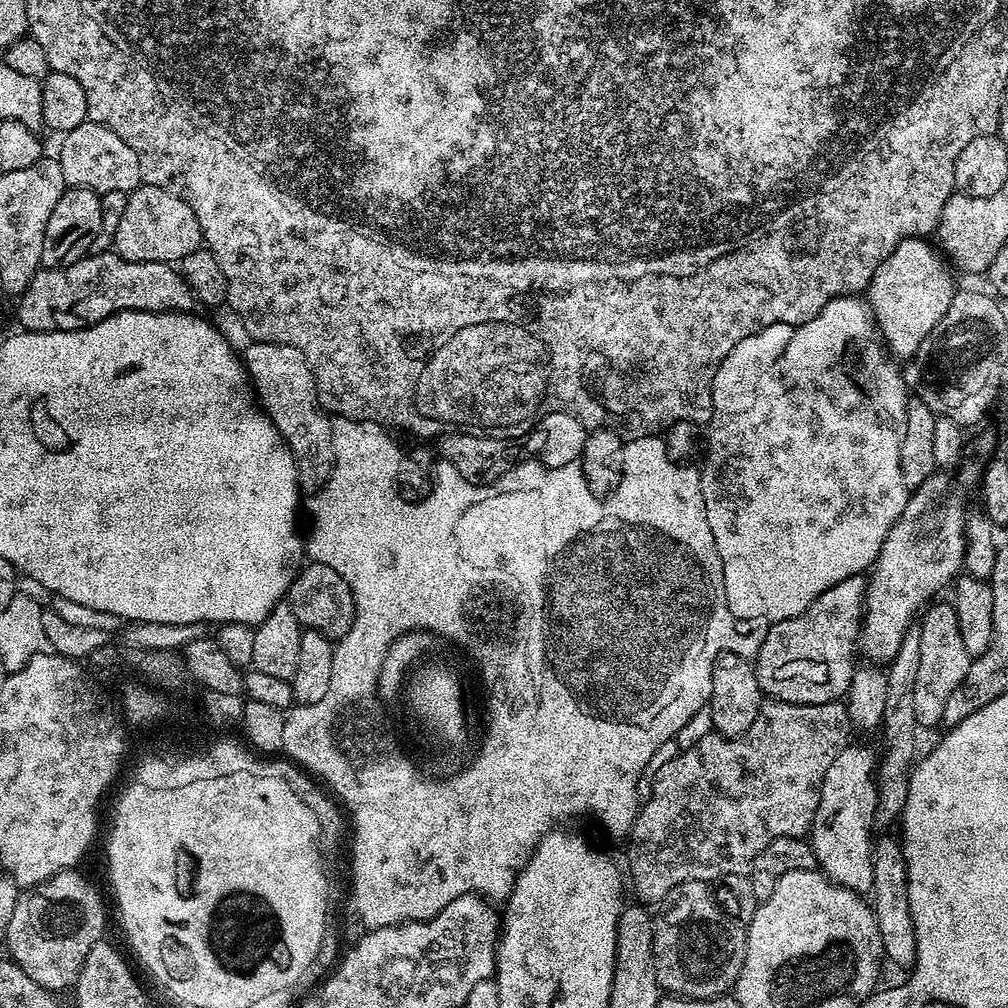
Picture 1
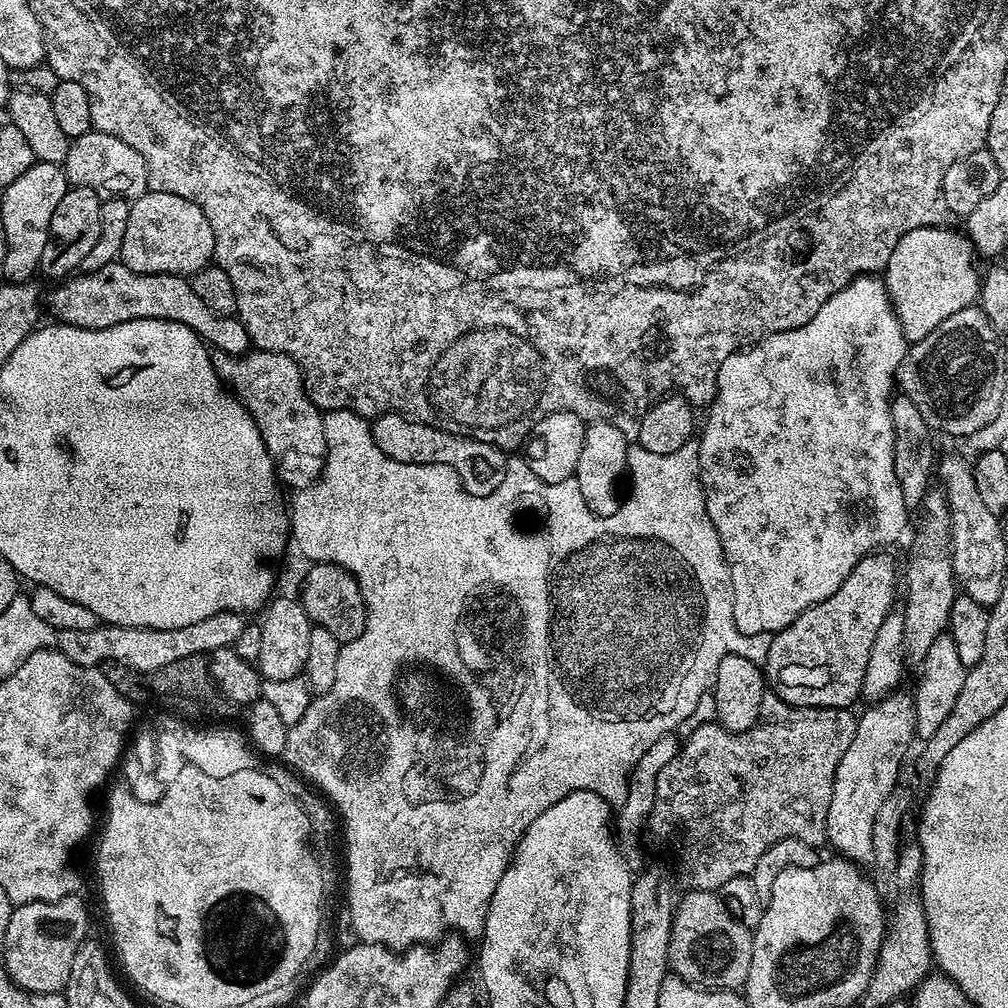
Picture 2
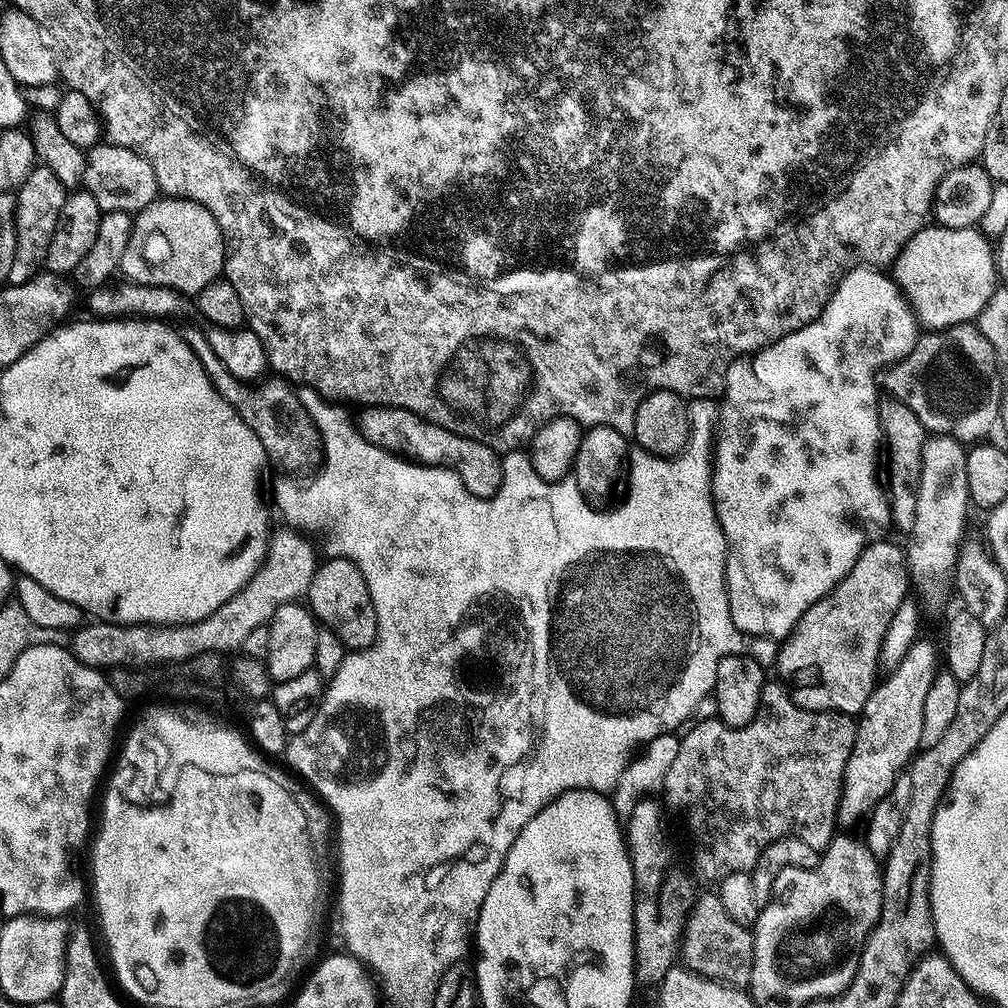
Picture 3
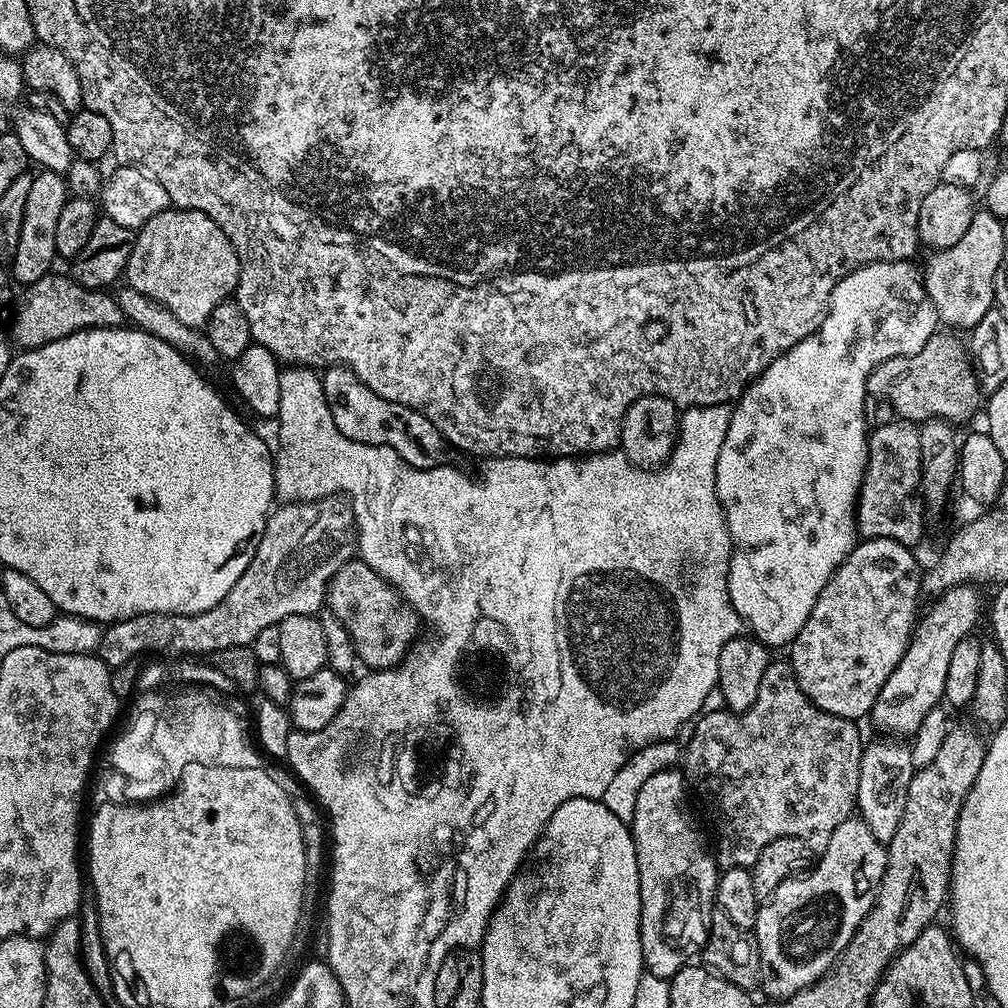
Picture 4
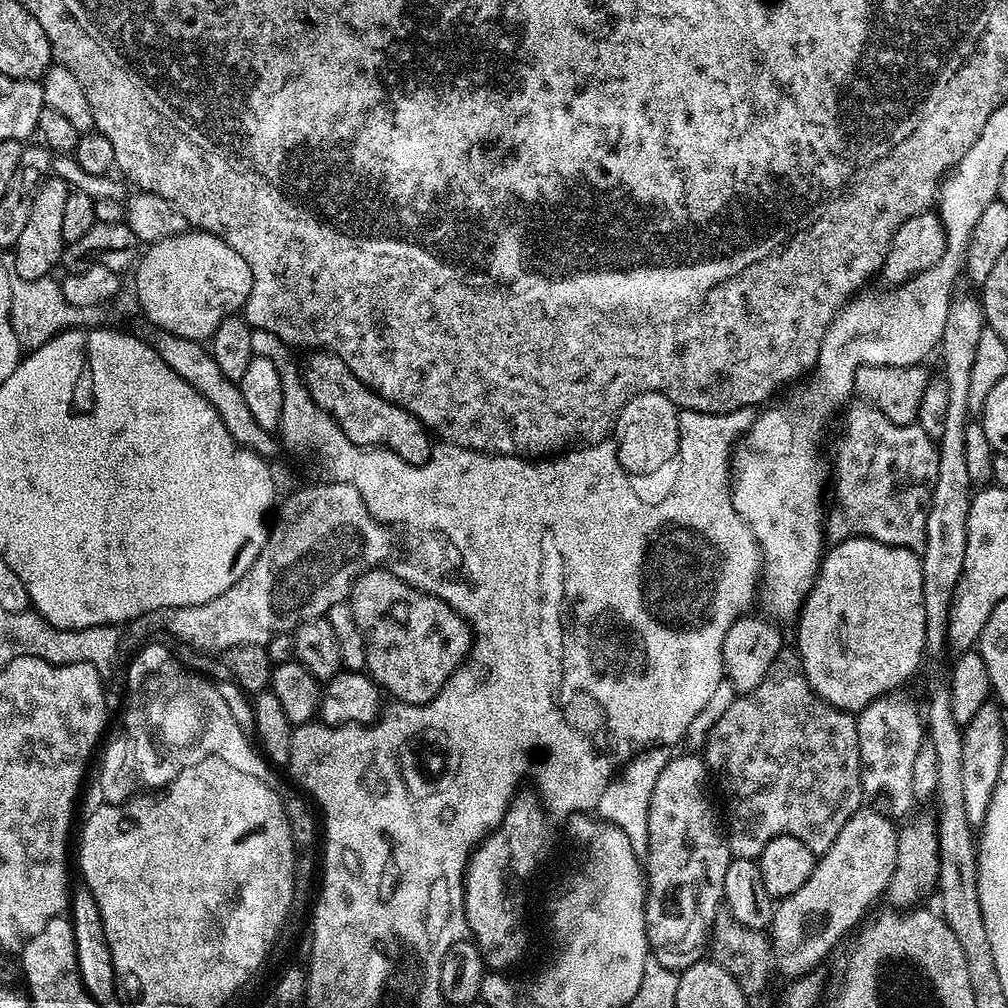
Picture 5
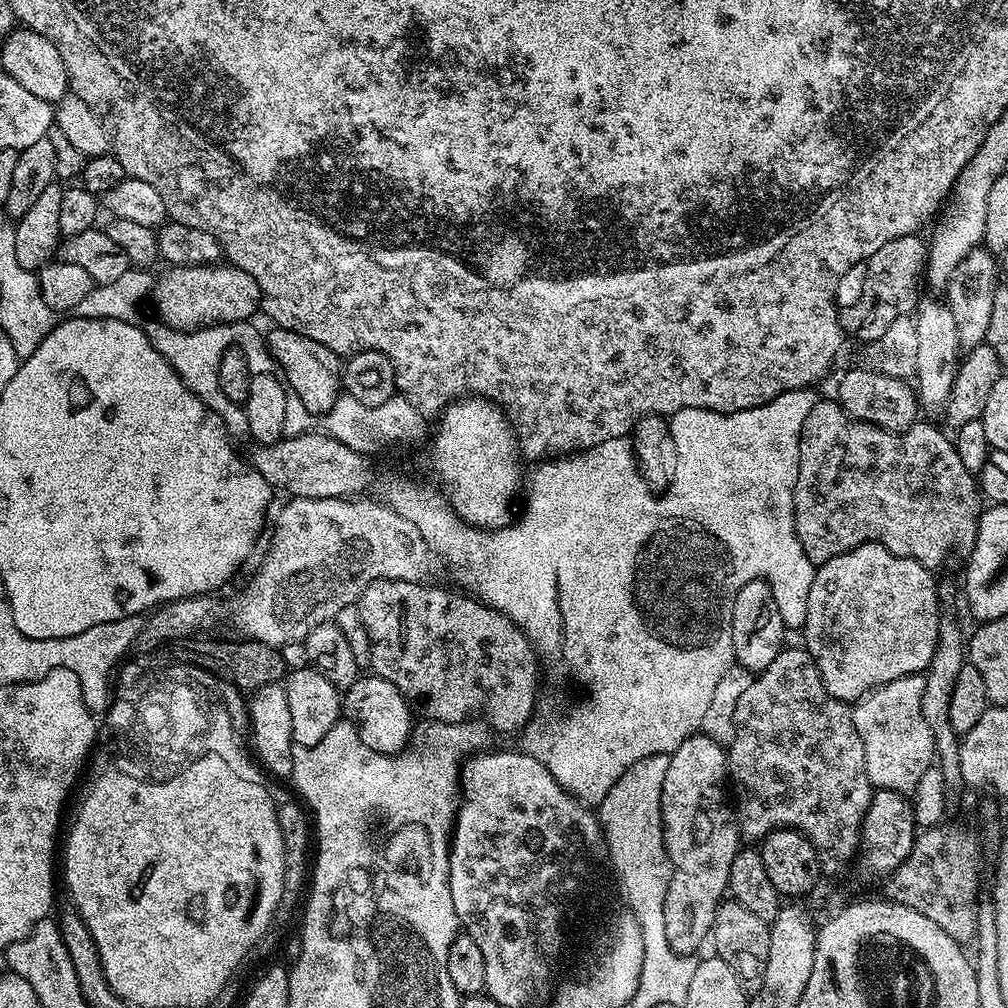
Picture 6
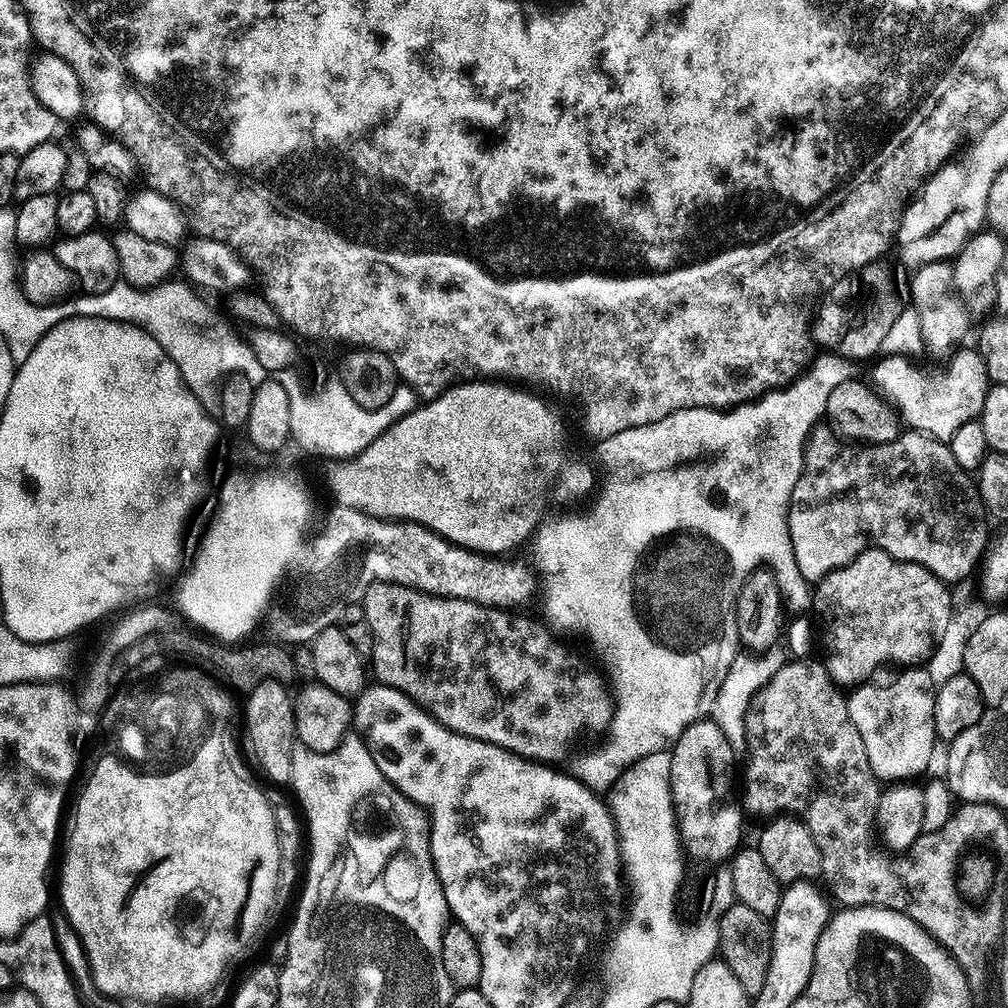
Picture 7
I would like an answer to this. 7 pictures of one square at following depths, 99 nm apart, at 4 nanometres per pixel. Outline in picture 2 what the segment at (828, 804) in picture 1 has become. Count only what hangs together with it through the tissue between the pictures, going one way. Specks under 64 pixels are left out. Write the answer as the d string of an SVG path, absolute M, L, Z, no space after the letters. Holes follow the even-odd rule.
M897 690L882 701L868 706L864 713L859 713L854 730L854 742L842 754L842 762L838 762L838 770L834 774L834 794L830 798L830 810L826 814L826 840L837 848L839 855L857 865L871 865L875 861L874 854L874 822L878 818L878 810L882 810L882 802L890 798L890 794L898 787L896 780L900 776L900 759L904 756L904 747L916 736L916 719L912 696Z

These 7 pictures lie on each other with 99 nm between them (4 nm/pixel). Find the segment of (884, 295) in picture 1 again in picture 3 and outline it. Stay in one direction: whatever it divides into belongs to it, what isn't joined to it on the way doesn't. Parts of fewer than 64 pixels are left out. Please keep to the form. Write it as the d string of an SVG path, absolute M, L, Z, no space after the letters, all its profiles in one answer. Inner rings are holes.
M925 226L918 229L914 238L910 238L910 242L897 254L890 272L905 299L911 304L917 321L928 330L953 328L955 324L967 324L975 321L986 306L986 302L990 302L990 298L996 293L998 287L994 244L979 227Z

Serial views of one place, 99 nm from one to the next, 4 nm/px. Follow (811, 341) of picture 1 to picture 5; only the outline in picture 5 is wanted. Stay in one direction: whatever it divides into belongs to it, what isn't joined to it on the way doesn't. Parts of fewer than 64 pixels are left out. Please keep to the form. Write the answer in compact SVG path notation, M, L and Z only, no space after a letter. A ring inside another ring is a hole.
M936 265L930 269L932 272L928 269L920 272L928 284L913 276L910 280L916 288L932 288L932 304L928 304L928 300L912 304L912 296L908 296L904 316L900 316L900 308L896 308L900 292L894 286L884 290L886 292L864 290L849 299L822 338L816 367L810 376L812 381L808 384L808 401L800 416L784 408L765 407L765 412L753 419L733 451L732 505L742 522L750 526L760 547L762 596L764 592L773 617L795 617L799 613L826 551L826 485L830 476L824 473L816 453L820 444L820 420L826 419L835 408L843 409L853 399L856 372L862 366L924 362L931 352L933 355L937 351L946 317L944 288L940 288L940 300L936 300L936 280L944 284L944 276L936 272Z

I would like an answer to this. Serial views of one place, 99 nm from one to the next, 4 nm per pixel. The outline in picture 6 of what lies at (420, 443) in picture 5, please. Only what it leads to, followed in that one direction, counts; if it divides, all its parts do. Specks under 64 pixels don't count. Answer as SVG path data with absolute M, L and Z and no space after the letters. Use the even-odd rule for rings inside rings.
M279 326L269 329L269 332L266 332L268 352L278 365L291 395L300 399L300 404L306 411L327 414L342 394L340 355L330 350L330 346L322 346L322 342L306 338L306 334L298 334L294 330L286 330Z

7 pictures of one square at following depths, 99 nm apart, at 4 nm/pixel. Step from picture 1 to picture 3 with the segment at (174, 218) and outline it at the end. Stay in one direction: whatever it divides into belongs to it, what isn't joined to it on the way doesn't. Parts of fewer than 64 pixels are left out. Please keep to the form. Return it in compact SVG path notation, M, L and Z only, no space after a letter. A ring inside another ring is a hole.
M164 196L150 202L142 211L135 213L132 221L130 242L126 254L122 254L120 272L125 281L146 286L172 288L181 297L192 298L196 293L221 279L224 271L224 235L210 210L193 200L179 200L176 196Z

